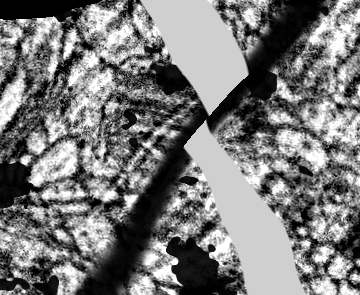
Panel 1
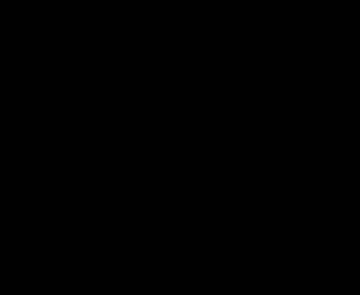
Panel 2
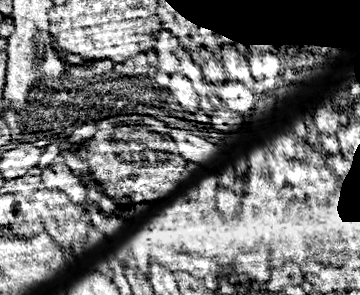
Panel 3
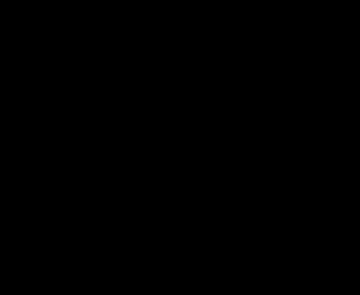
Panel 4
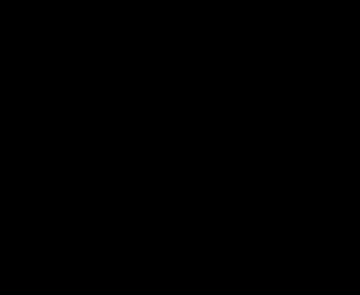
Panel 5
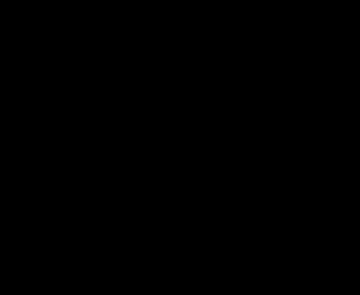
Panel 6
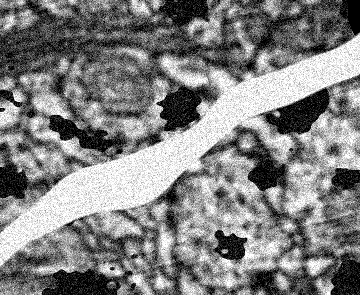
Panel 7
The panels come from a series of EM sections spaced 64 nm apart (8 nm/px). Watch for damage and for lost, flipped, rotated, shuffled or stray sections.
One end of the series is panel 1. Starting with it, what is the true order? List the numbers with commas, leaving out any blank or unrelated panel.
1, 7, 3

